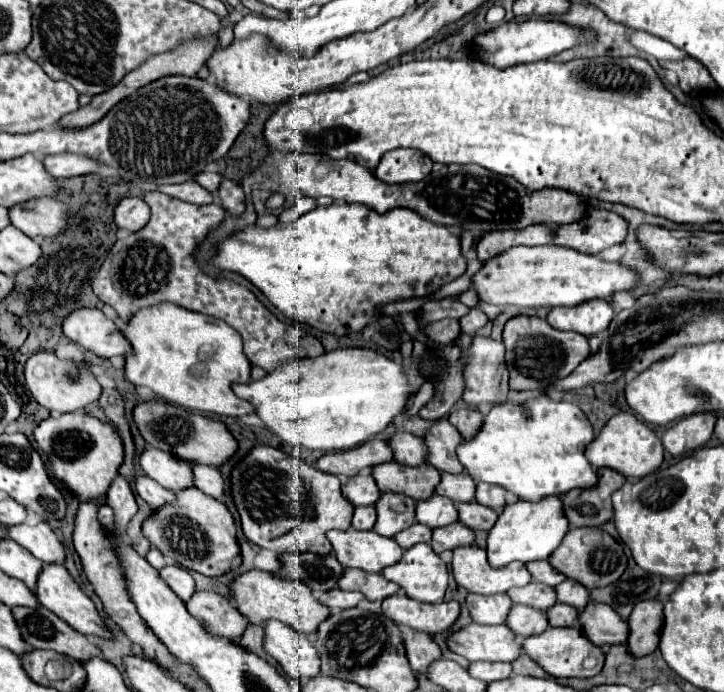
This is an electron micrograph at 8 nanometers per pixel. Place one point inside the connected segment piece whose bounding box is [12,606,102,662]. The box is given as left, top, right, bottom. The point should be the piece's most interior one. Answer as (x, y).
(41, 629)

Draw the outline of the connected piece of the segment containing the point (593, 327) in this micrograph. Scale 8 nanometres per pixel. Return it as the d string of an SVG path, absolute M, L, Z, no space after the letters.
M588 300L574 308L552 308L548 312L548 324L558 330L574 330L586 336L604 332L614 318L614 310L606 300Z

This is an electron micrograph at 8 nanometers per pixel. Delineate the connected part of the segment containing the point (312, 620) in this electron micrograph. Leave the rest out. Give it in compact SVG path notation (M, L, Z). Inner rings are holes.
M250 570L238 576L232 582L232 596L236 608L244 614L248 624L266 624L268 620L280 620L304 636L314 636L318 632L318 624L322 624L322 620L330 616L330 608L320 604L304 582L282 580L272 572Z

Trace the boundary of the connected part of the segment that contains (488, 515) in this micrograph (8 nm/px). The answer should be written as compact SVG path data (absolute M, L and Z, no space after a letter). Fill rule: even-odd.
M476 500L458 504L458 512L460 512L460 522L464 522L472 530L486 530L488 532L498 520L496 510L490 510L488 506L478 504Z

